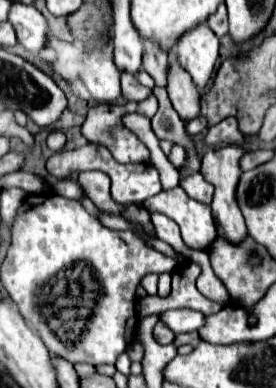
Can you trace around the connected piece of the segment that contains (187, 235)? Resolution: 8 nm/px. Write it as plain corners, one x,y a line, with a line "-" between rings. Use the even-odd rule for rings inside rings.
180,186
144,200
142,206
150,214
158,212
170,216
180,226
182,240
190,248
204,250
210,238
216,236
210,206
192,200

